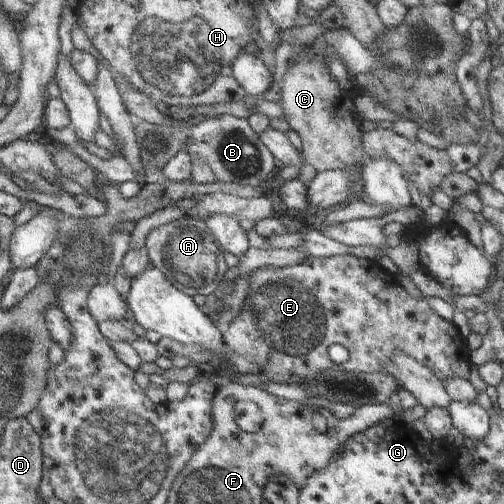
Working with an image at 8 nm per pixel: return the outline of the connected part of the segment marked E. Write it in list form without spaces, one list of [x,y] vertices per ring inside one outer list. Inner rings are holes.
[[[333,255],[328,257],[317,257],[308,256],[300,264],[295,264],[294,266],[285,266],[282,268],[264,266],[259,269],[255,269],[250,272],[249,275],[249,296],[245,296],[245,302],[241,306],[241,316],[224,326],[221,329],[222,340],[227,344],[229,350],[233,350],[237,356],[241,358],[249,358],[253,362],[257,362],[257,368],[261,372],[262,378],[267,378],[269,382],[277,382],[279,384],[285,385],[299,385],[299,380],[316,380],[318,378],[319,372],[324,372],[325,370],[339,370],[339,372],[385,372],[392,375],[393,367],[391,362],[389,362],[389,356],[393,352],[403,352],[405,356],[417,360],[417,362],[425,364],[440,381],[449,380],[449,378],[463,378],[467,381],[467,376],[469,376],[469,350],[466,345],[466,340],[463,338],[457,327],[452,323],[452,321],[445,321],[443,318],[439,317],[437,313],[419,296],[419,298],[413,298],[413,296],[407,294],[407,292],[401,287],[400,283],[394,275],[390,275],[388,272],[384,272],[383,268],[379,268],[375,264],[374,259],[357,258],[354,255]],[[331,344],[341,344],[348,352],[348,359],[343,362],[336,364],[329,359],[327,356],[327,348]]]

